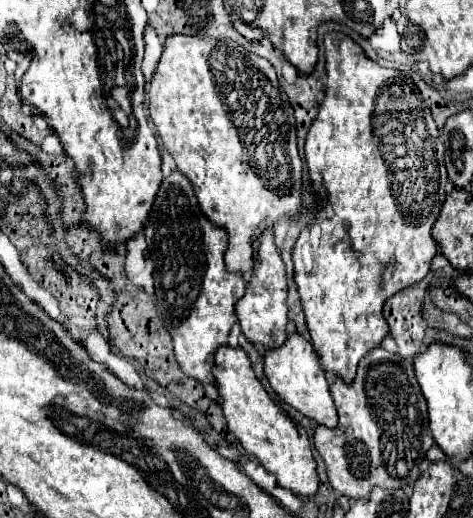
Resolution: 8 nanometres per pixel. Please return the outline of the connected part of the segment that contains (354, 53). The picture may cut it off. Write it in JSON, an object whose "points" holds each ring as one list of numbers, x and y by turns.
{"points":[[326,34,324,46,326,46,328,88,326,88,326,98,320,104,318,118,314,120,314,124,312,124,308,136,306,136,306,164,308,164,308,172,310,172,310,180,312,180,312,190,314,190,314,194,320,196,322,208,316,212,316,216,308,224,308,228,302,230,298,242,292,250,292,260,294,260,294,270,296,270,294,282,296,282,300,298,302,298,302,308,304,308,312,346,314,346,316,354,320,356,320,366,322,366,324,372,332,372,338,378,342,378,346,384,352,384,354,378,356,378,358,362,368,352,378,348,382,344,382,340,388,336,388,324,382,316,384,302,390,296,394,296,396,292,410,288,412,284,420,282,428,274,432,258,438,254,438,246,432,238,432,226,434,226,434,222,440,214,444,200,446,200,444,188,446,188,448,176,446,176,446,166,444,166,444,144,440,140,440,130,436,128,430,110,424,106,424,98,418,92,416,84,412,82,412,78,408,74,398,72,398,70,382,68,376,62,370,62,370,58,366,58,362,54,362,48,346,34]]}

